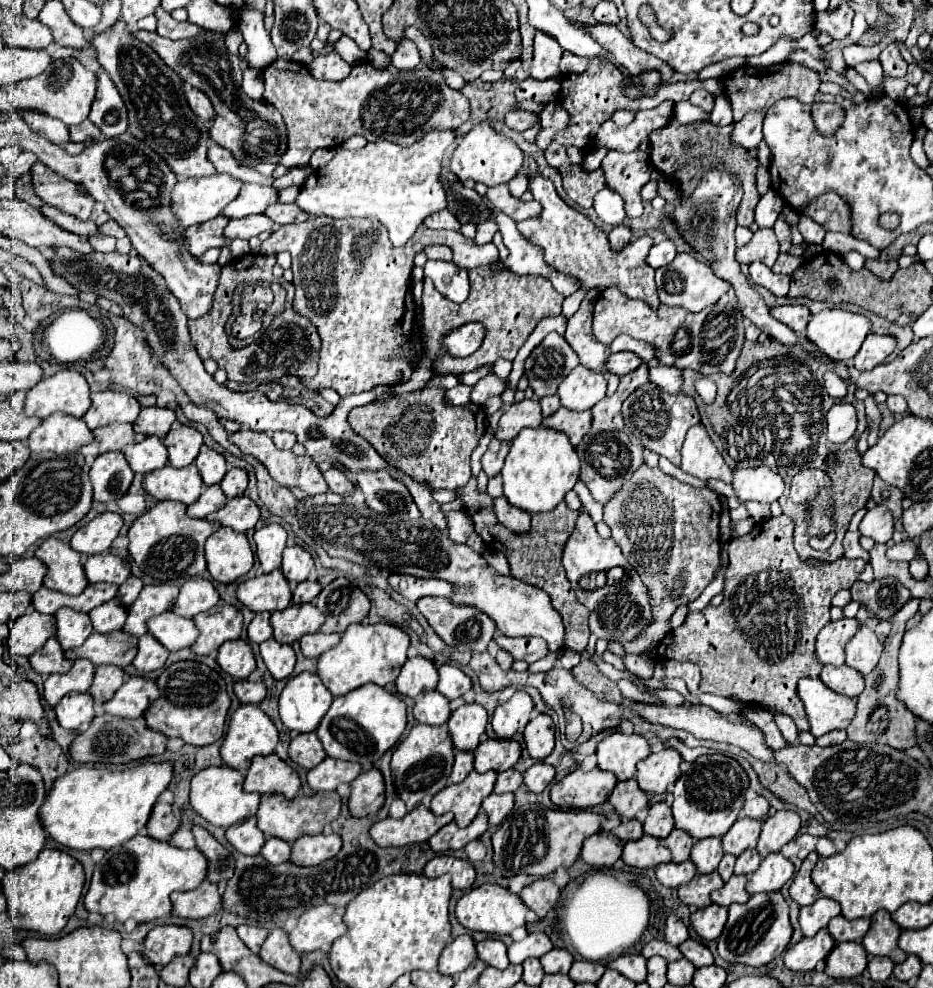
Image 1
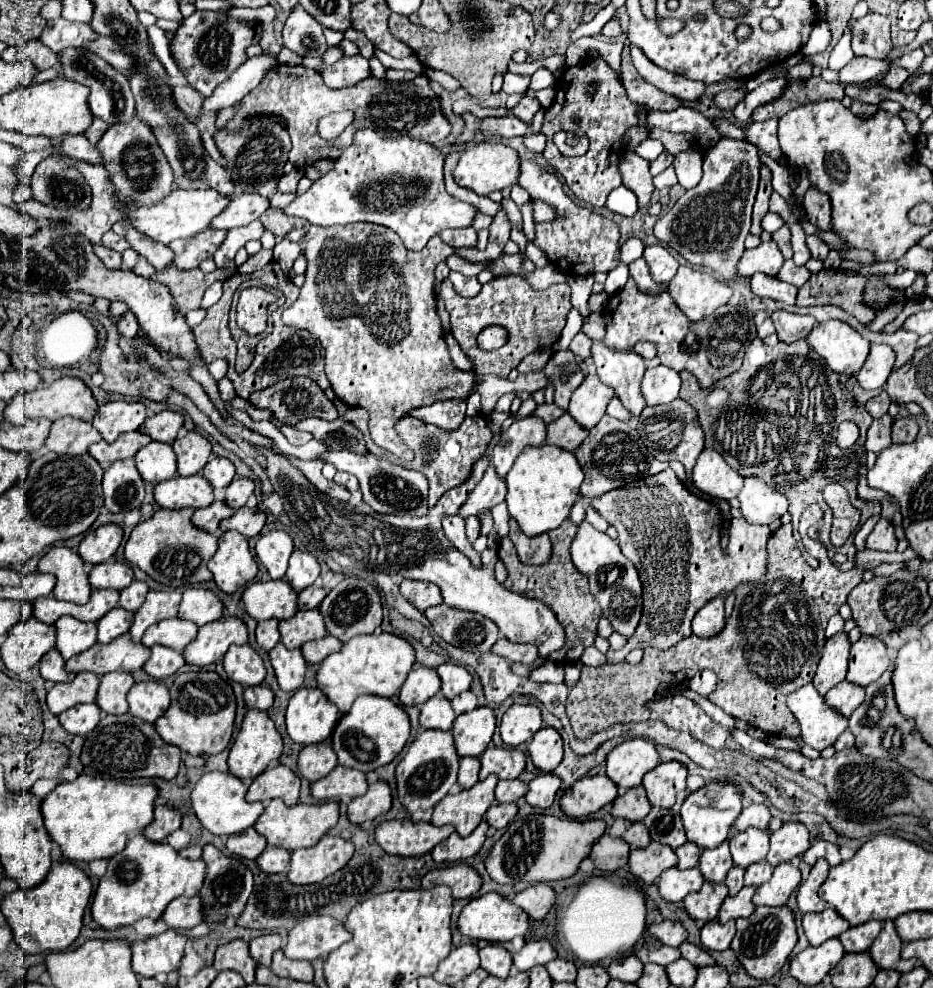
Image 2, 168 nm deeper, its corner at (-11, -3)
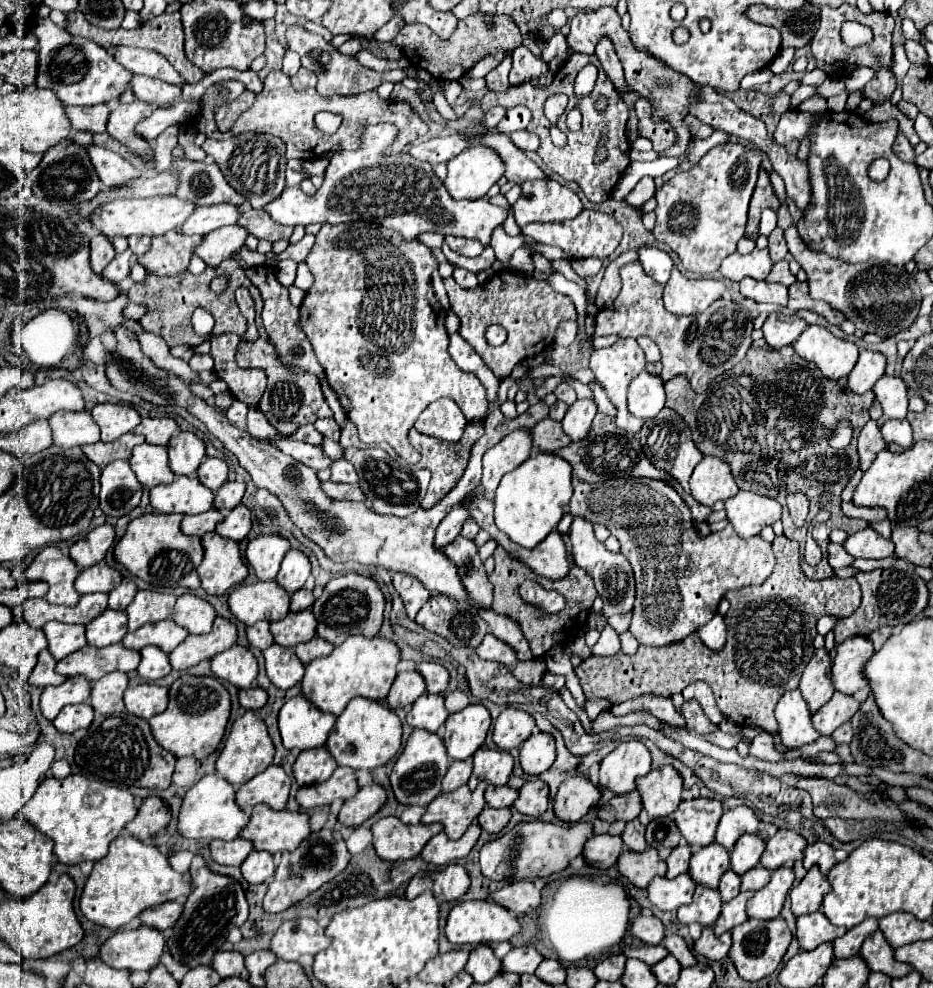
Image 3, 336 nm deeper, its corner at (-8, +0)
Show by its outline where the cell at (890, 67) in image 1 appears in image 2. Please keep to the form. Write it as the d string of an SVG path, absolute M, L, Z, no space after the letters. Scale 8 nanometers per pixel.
M893 66L893 68L887 72L887 76L883 78L883 86L891 88L891 90L897 90L897 88L901 88L901 84L907 80L907 76L909 76L907 70Z

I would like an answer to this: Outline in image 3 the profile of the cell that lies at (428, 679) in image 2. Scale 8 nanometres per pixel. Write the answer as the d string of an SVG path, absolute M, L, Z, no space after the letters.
M402 671L396 675L396 681L386 697L392 709L410 707L420 695L426 693L426 681L418 671Z

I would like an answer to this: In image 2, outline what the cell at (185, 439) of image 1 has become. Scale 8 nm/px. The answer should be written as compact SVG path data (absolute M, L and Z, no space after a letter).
M187 432L173 442L177 454L177 472L181 476L199 474L211 456L211 442L199 432Z

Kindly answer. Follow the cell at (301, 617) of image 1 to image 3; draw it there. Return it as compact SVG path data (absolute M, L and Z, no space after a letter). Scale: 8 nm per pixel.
M308 609L288 613L286 619L270 623L270 631L274 641L282 647L296 647L298 643L306 643L316 635L316 619Z

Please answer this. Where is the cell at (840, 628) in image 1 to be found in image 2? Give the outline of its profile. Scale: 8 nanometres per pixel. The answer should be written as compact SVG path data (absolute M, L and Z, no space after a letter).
M839 632L833 638L825 642L825 648L821 652L821 660L817 666L817 672L813 676L813 686L821 696L829 692L829 688L837 686L841 680L845 680L847 662L849 662L849 640L847 634Z

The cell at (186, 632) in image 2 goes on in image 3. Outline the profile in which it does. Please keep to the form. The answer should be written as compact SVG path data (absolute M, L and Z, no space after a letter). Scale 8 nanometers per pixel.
M164 619L164 621L156 621L156 623L146 623L138 631L128 633L122 639L122 643L124 643L124 647L136 649L136 651L140 651L146 645L158 645L162 651L170 653L186 637L188 637L188 629L180 627L172 619Z

